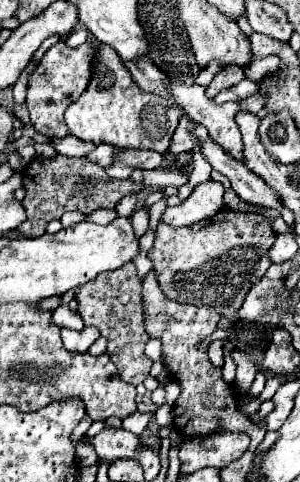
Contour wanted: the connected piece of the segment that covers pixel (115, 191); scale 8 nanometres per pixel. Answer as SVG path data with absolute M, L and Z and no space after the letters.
M36 157L30 165L24 167L22 171L22 181L26 189L24 197L24 209L28 219L16 229L18 235L22 237L40 237L46 231L46 225L52 219L60 219L66 211L82 211L82 213L92 213L96 209L114 209L116 203L128 195L128 193L138 193L144 189L144 183L136 183L132 179L120 181L120 179L110 179L106 177L106 169L90 163L86 159L72 159L72 157L54 157L54 159L44 159Z

